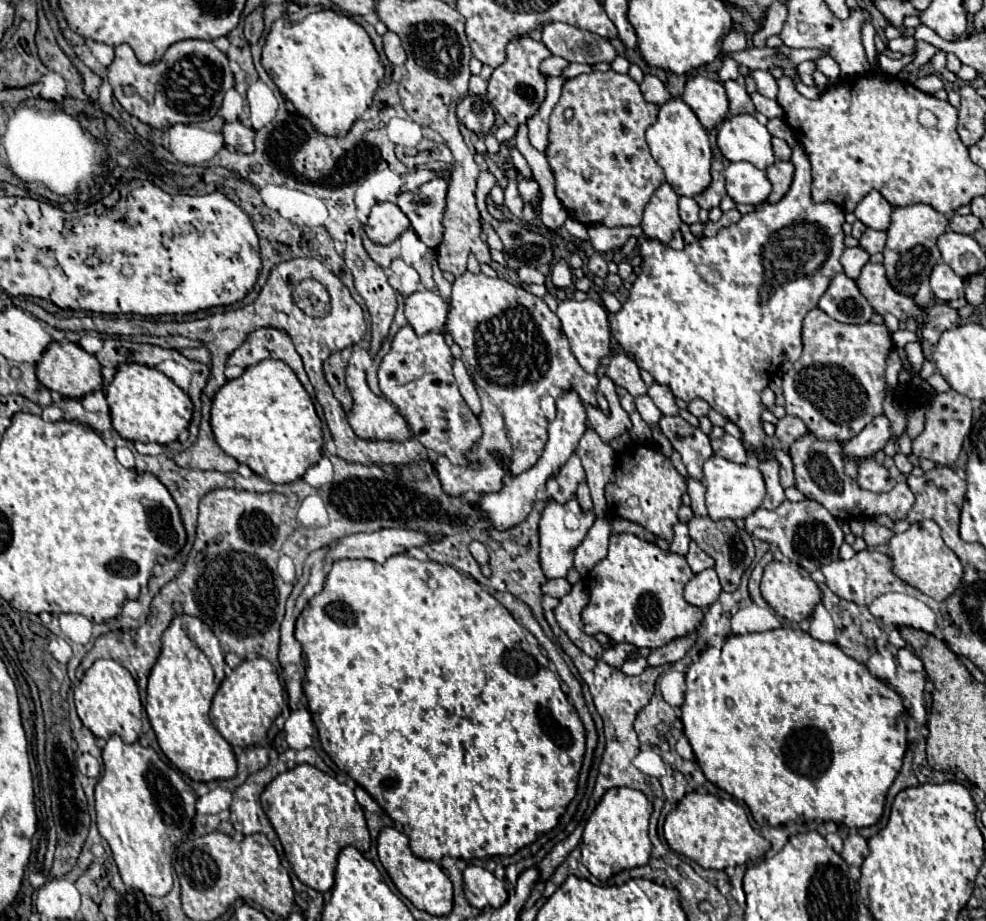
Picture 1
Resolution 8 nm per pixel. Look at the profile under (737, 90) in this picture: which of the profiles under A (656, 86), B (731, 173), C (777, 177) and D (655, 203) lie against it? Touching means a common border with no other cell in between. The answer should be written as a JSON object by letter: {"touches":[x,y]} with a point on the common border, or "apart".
{"A":"apart","B":"apart","C":"apart","D":"apart"}

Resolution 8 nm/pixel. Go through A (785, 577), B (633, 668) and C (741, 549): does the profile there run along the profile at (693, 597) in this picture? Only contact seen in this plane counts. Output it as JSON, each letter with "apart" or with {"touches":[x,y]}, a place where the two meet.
{"A":"apart","B":"apart","C":{"touches":[717,578]}}

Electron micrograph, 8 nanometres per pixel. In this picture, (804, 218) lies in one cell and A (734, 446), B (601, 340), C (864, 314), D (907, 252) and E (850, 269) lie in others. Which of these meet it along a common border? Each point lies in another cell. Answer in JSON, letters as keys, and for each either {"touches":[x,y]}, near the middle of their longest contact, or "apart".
{"A":{"touches":[745,450]},"B":{"touches":[609,327]},"C":{"touches":[827,288]},"D":"apart","E":{"touches":[839,260]}}

